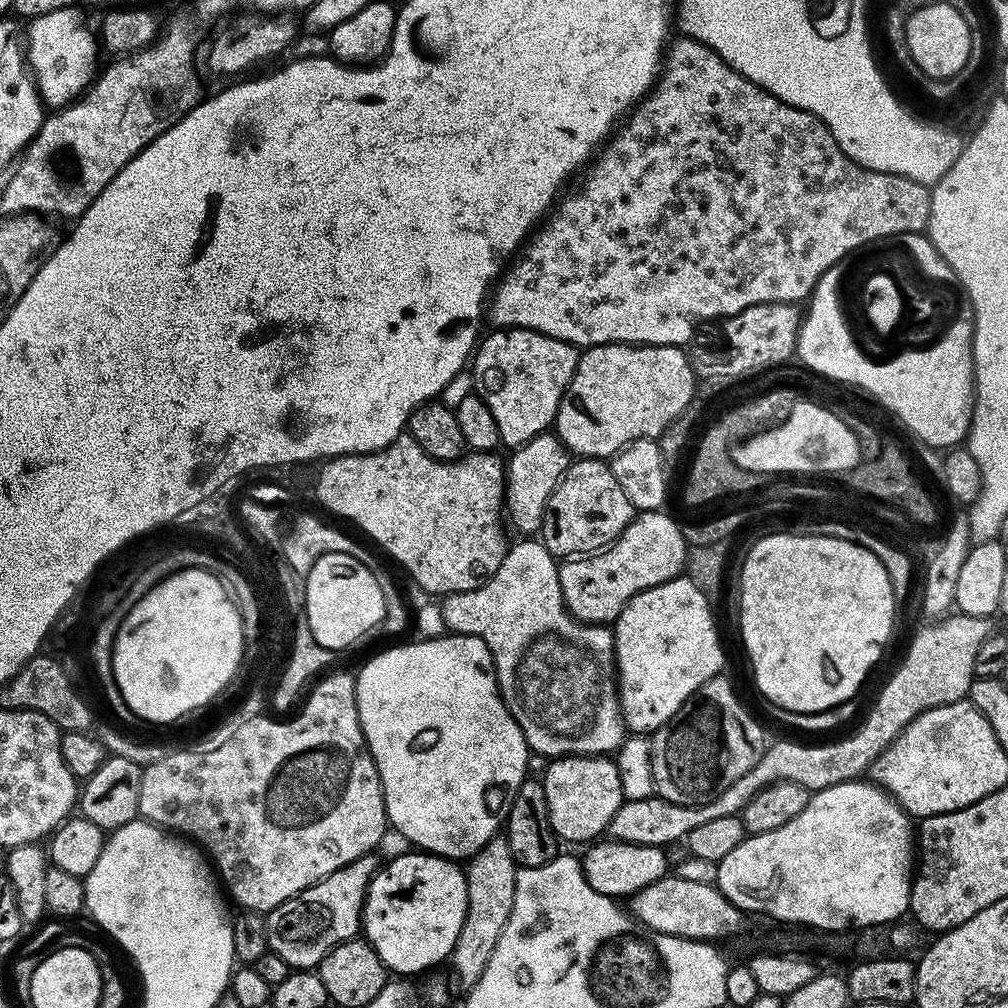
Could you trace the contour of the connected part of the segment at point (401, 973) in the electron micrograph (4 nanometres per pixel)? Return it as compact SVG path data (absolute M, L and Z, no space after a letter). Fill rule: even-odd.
M408 850L412 852L404 852L401 856L396 856L388 865L377 867L374 878L368 887L368 893L364 899L364 915L362 917L362 936L371 944L372 949L378 954L378 958L382 958L384 967L389 973L395 974L400 978L412 978L415 972L424 972L427 968L432 968L435 964L440 964L449 959L454 950L454 946L458 942L458 930L462 930L462 922L466 918L466 878L464 877L465 869L461 867L457 861L447 860L445 856L434 856L430 852L423 850Z

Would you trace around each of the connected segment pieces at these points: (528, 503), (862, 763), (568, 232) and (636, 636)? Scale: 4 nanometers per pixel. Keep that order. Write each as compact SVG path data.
M549 430L530 438L530 442L521 444L519 448L511 453L512 457L507 457L504 470L504 510L503 515L507 523L524 538L532 538L537 535L544 521L546 506L550 502L550 494L560 485L560 479L566 474L570 463L570 453L568 447L556 437L555 431Z
M949 614L943 620L925 623L925 628L913 638L908 644L908 653L904 656L904 661L896 668L896 673L884 684L884 689L876 696L876 701L872 704L872 709L868 712L868 717L860 724L857 732L849 734L845 740L836 740L833 744L799 744L796 740L780 740L777 744L769 743L765 747L762 758L742 778L738 778L731 786L726 786L718 798L714 798L705 804L698 806L682 806L678 802L666 802L655 794L637 800L625 800L624 805L614 814L614 818L608 823L607 835L614 840L630 842L638 846L654 846L664 848L668 844L676 844L683 841L690 834L690 830L695 830L697 826L702 826L714 818L726 818L727 816L739 816L744 811L746 802L754 798L754 794L761 792L766 786L776 784L780 780L794 782L798 786L807 788L809 793L821 792L824 788L829 788L835 784L841 784L847 780L854 780L863 777L871 769L872 764L889 748L902 734L902 730L914 718L918 718L926 710L934 710L938 706L953 704L965 699L974 679L972 667L974 658L978 655L978 646L986 642L986 638L994 631L993 621L986 616L966 616L963 614Z
M673 39L667 45L666 59L652 91L632 109L623 127L603 145L594 163L583 173L585 176L580 189L568 197L565 195L558 206L553 207L547 219L531 233L515 263L499 277L490 296L490 320L492 316L493 325L529 328L564 340L567 344L575 344L580 350L593 348L595 344L684 346L699 320L719 321L737 316L750 306L759 304L800 304L811 297L816 283L824 279L830 266L863 244L881 240L884 236L924 232L927 229L932 201L929 185L898 174L870 170L854 162L814 114L790 106L762 86L750 82L750 78L734 70L701 40L679 39Z
M687 578L642 590L614 621L620 712L627 731L651 734L661 728L707 680L721 675L724 648L716 633L713 605Z

